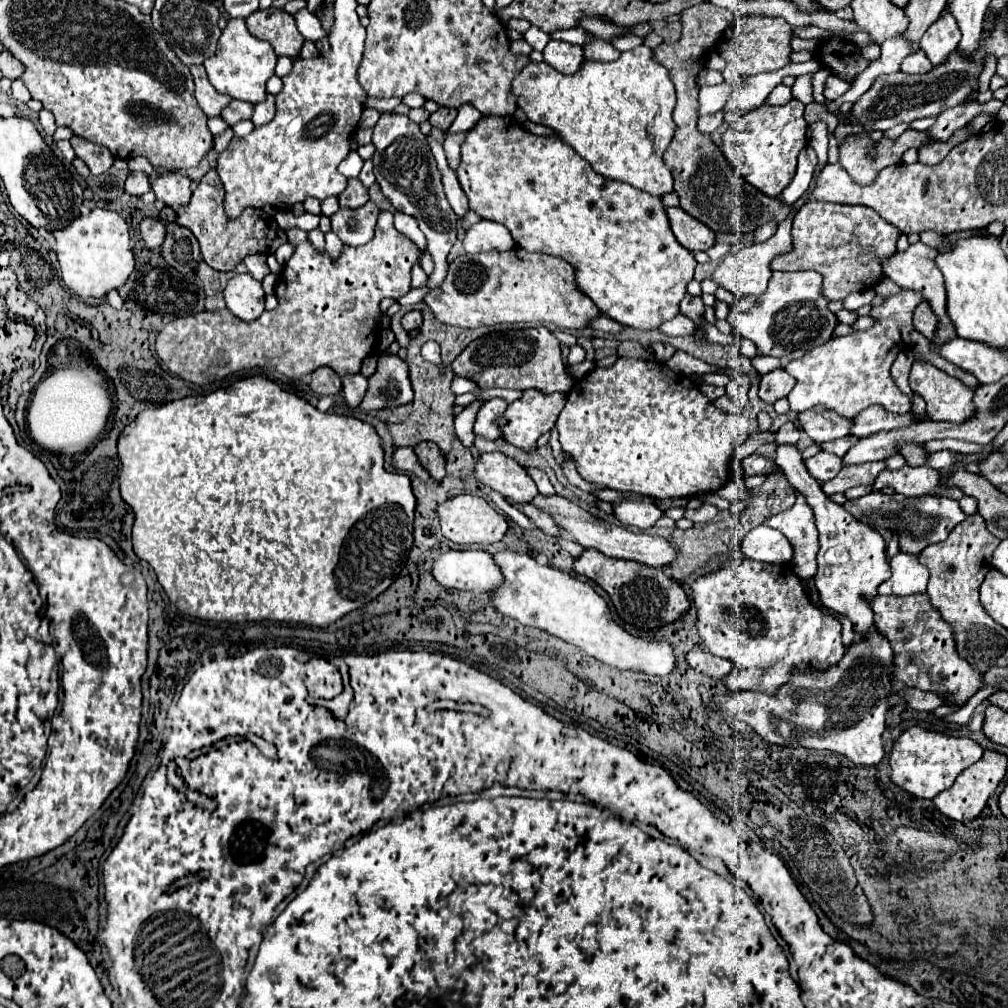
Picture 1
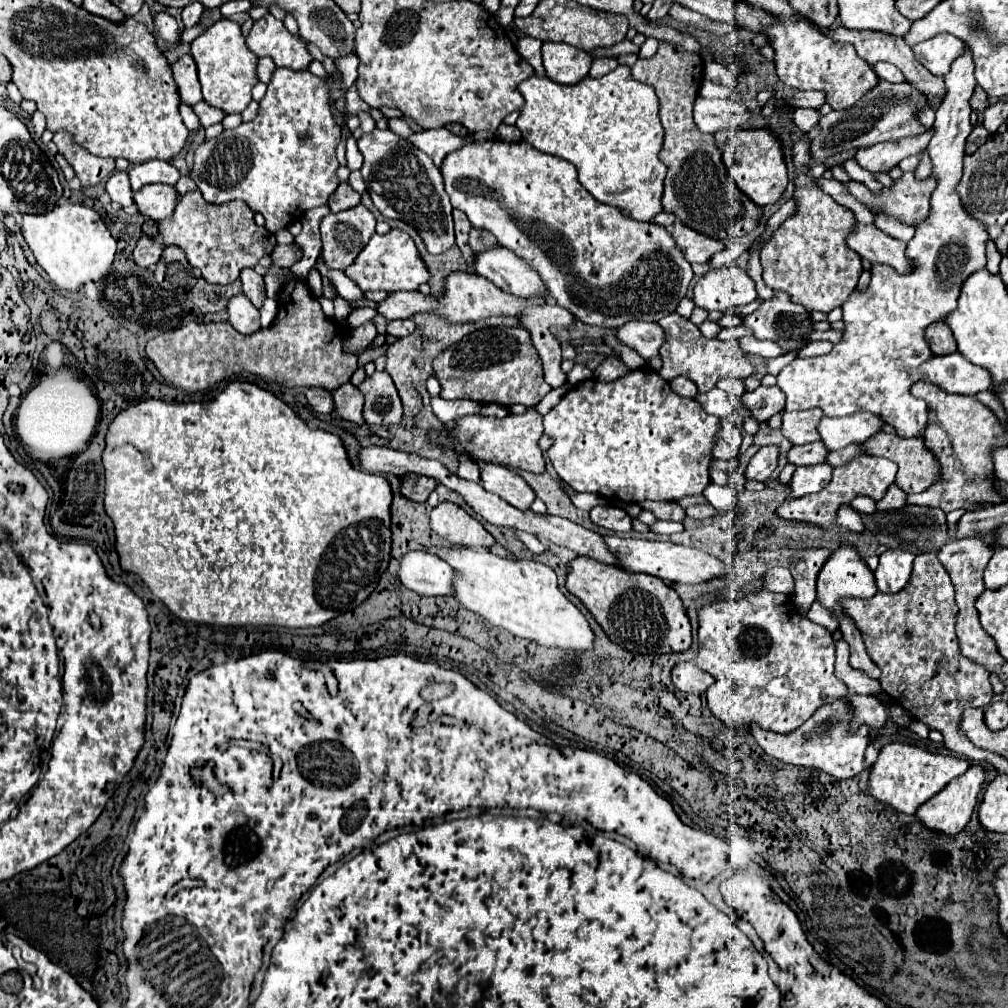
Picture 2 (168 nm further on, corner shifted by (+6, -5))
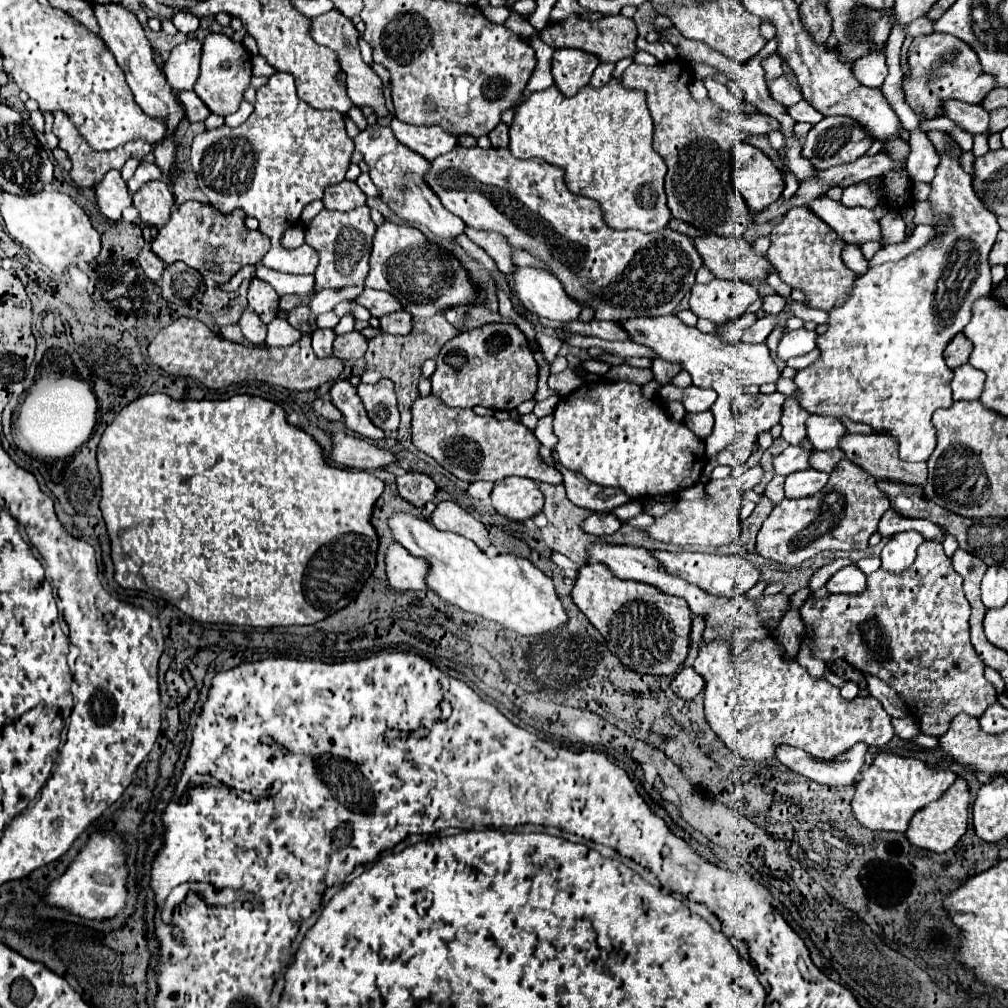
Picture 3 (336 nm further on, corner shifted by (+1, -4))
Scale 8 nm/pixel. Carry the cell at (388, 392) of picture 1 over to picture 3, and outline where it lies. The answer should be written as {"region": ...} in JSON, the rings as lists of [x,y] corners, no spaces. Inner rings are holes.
{"region":[[[382,378],[376,384],[360,384],[358,396],[362,398],[368,418],[372,420],[374,426],[382,428],[384,432],[398,430],[400,412],[398,412],[398,396],[394,390],[394,382]]]}

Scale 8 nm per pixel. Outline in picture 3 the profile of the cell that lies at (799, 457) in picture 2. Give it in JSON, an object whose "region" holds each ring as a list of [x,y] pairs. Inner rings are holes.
{"region":[[[788,446],[780,456],[774,458],[776,474],[788,476],[798,470],[808,470],[810,468],[810,454],[812,454],[812,450],[806,450],[802,446]]]}

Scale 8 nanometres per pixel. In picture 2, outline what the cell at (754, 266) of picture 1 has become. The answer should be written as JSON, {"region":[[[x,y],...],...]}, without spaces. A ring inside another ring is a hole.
{"region":[[[737,267],[711,269],[693,287],[693,303],[705,311],[729,311],[757,299],[753,279]]]}

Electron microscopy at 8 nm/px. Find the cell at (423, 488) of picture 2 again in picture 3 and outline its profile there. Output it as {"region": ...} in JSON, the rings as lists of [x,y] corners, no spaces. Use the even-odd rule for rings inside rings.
{"region":[[[406,472],[402,476],[398,476],[398,492],[404,500],[408,500],[414,506],[424,506],[426,502],[430,502],[436,494],[438,486],[434,484],[434,480],[426,474],[420,472]]]}

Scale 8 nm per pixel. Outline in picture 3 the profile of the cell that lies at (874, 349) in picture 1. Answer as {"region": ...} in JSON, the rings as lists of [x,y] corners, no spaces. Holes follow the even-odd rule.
{"region":[[[950,150],[942,152],[940,154],[940,164],[938,164],[938,170],[936,170],[936,176],[932,180],[932,192],[928,196],[928,202],[932,206],[932,212],[934,216],[944,216],[946,220],[940,220],[938,224],[934,224],[936,228],[936,238],[928,240],[926,246],[918,248],[916,252],[908,254],[906,258],[898,260],[898,262],[886,262],[886,264],[880,264],[880,266],[874,266],[870,268],[864,276],[858,276],[856,282],[854,282],[854,290],[852,294],[846,298],[846,302],[838,308],[834,308],[830,312],[830,320],[828,320],[828,326],[834,326],[834,334],[826,332],[820,340],[820,348],[822,348],[822,356],[806,366],[804,370],[798,370],[796,376],[794,376],[794,384],[796,384],[796,392],[792,394],[796,398],[796,402],[800,402],[800,406],[804,410],[808,410],[810,414],[818,414],[818,416],[846,416],[850,418],[852,422],[864,422],[868,426],[872,426],[874,430],[886,430],[890,436],[896,436],[900,440],[900,458],[906,460],[906,462],[922,462],[922,460],[928,460],[932,450],[936,448],[936,430],[932,426],[932,414],[934,410],[938,408],[946,408],[952,404],[952,390],[950,390],[950,380],[952,380],[952,370],[946,366],[944,362],[944,348],[946,344],[958,334],[964,330],[964,326],[970,322],[970,306],[976,298],[980,298],[982,294],[988,294],[992,290],[992,280],[990,280],[990,264],[988,264],[988,254],[994,246],[994,240],[996,240],[996,234],[1000,230],[998,222],[996,222],[996,216],[986,210],[982,206],[982,202],[976,198],[974,190],[972,190],[972,176],[966,174],[962,168],[960,168],[960,162],[958,158],[954,158],[950,154]]]}

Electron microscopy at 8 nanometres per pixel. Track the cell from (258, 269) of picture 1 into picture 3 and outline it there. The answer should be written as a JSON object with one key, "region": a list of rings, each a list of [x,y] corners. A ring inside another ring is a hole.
{"region":[[[252,278],[250,288],[248,288],[248,306],[266,324],[270,324],[276,318],[278,302],[280,302],[280,296],[274,292],[274,288],[268,282],[264,282],[260,278]]]}

